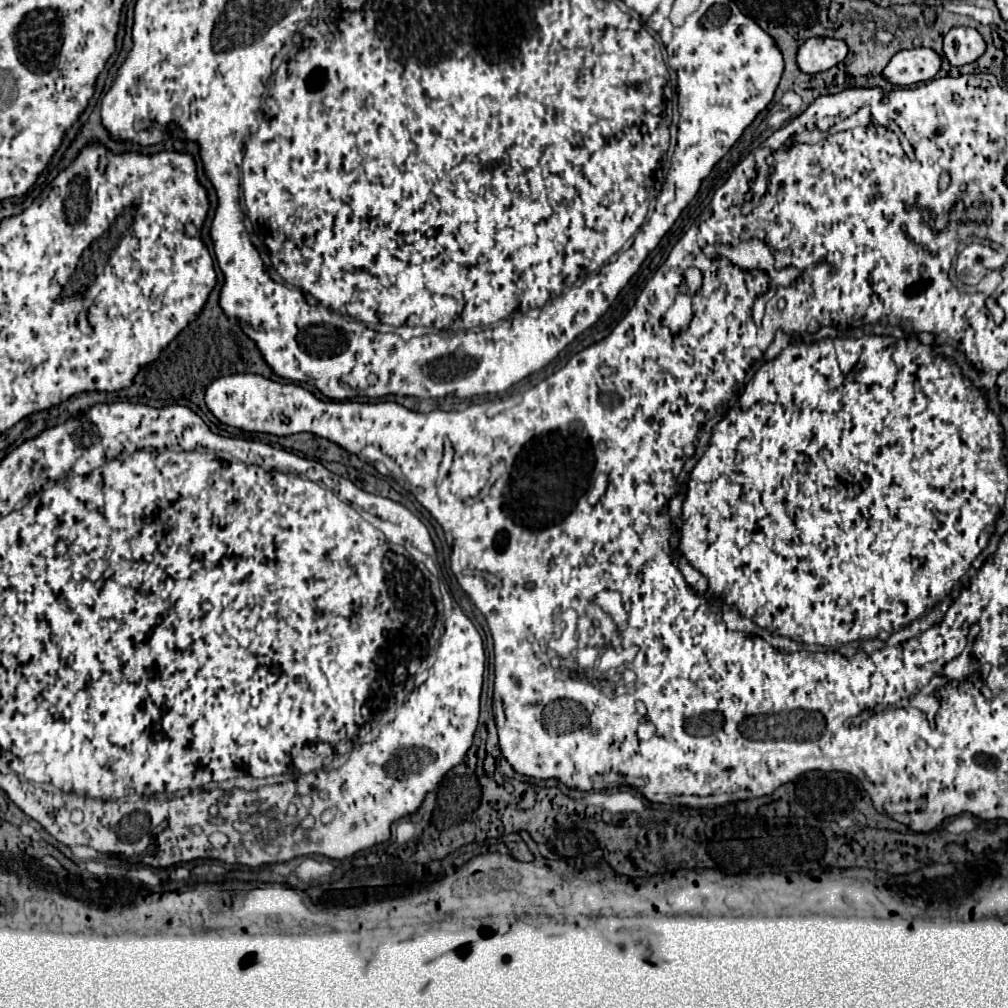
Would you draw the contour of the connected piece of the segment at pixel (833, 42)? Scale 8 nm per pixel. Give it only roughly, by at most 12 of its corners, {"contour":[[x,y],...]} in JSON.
{"contour":[[808,39],[798,49],[798,67],[820,73],[842,63],[842,39]]}

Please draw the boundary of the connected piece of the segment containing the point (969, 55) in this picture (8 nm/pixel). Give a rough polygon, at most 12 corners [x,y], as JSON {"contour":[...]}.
{"contour":[[954,27],[944,53],[954,67],[976,61],[986,43],[972,27]]}

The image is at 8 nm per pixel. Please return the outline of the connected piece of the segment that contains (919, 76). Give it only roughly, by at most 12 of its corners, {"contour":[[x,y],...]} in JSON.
{"contour":[[934,49],[896,53],[884,75],[900,87],[930,81],[942,59]]}

